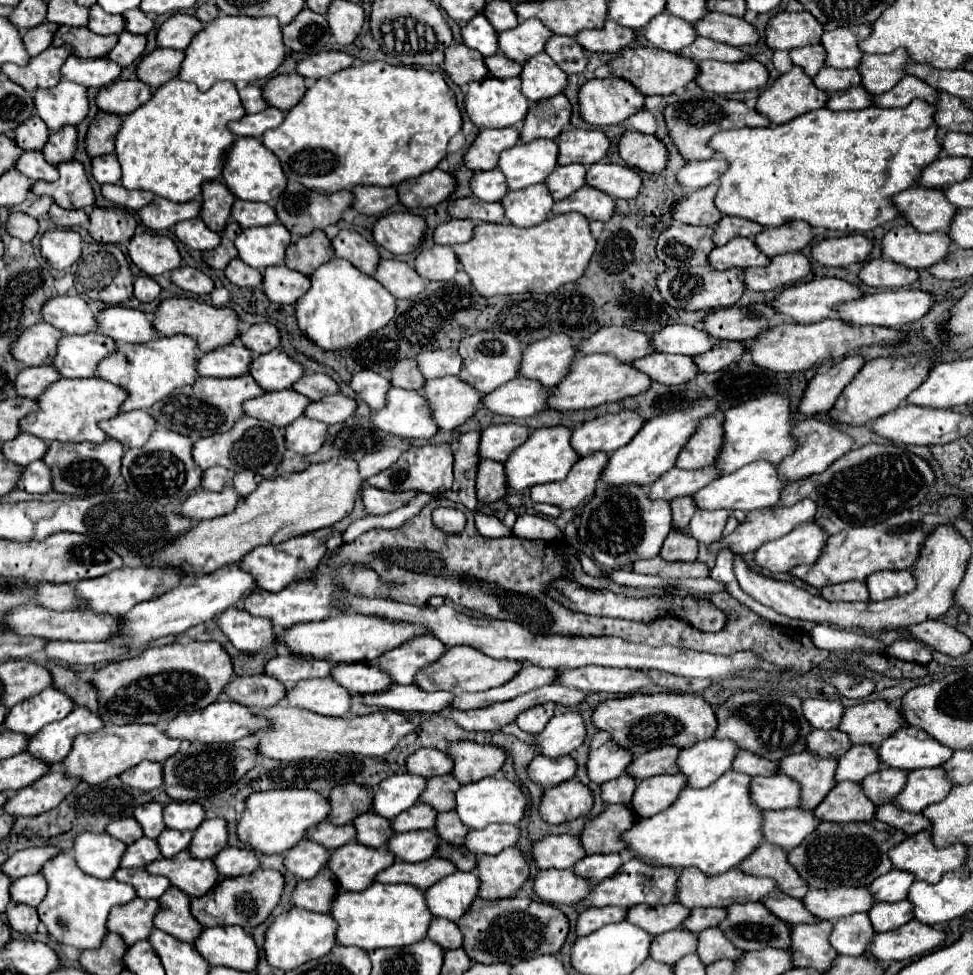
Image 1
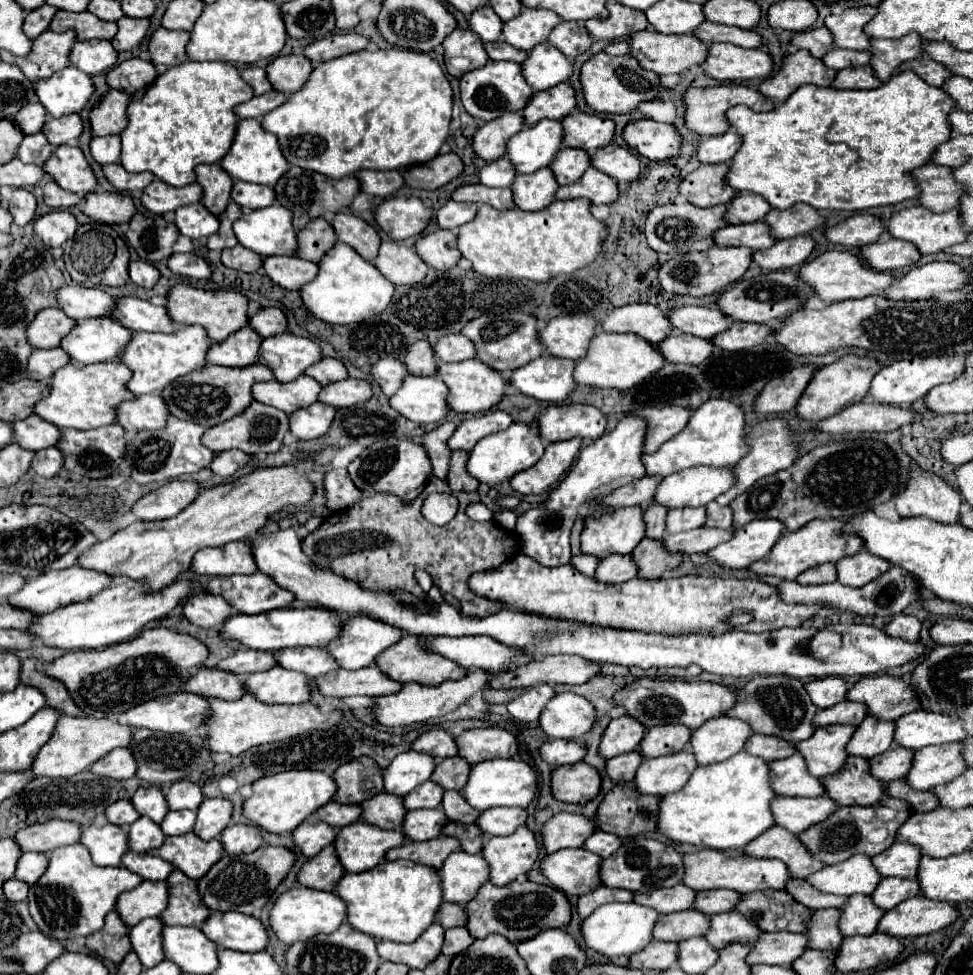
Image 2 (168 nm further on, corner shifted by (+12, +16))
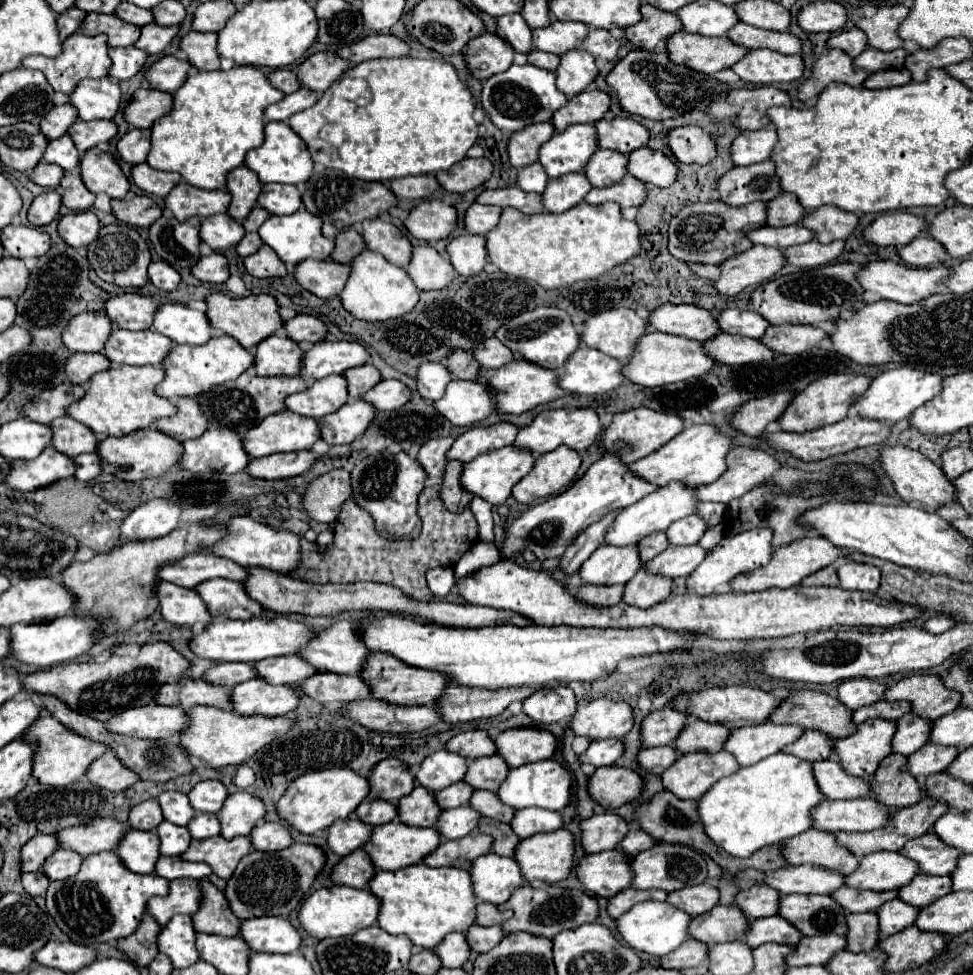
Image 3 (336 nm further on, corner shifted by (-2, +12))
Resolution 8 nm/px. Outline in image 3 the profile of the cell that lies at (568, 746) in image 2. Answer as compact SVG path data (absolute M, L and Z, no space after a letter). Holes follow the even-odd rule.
M595 740L591 742L591 746L587 748L587 752L583 756L579 756L581 762L589 762L595 766L611 766L615 764L615 760L625 752L625 746L621 740Z

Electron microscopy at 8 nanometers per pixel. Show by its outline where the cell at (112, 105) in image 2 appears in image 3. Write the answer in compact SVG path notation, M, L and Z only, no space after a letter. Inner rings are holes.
M139 88L133 94L131 104L125 110L125 118L135 128L151 128L153 122L161 116L167 116L173 110L173 96L153 88Z

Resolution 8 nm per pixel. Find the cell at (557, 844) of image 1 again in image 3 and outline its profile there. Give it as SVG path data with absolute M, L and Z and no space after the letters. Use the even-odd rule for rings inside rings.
M597 814L583 820L579 826L583 834L583 848L587 854L617 848L629 832L627 822L617 814Z

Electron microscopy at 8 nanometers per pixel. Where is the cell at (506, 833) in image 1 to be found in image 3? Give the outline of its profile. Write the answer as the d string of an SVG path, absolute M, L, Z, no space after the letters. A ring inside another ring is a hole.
M523 808L515 814L511 828L519 838L529 838L533 834L541 832L553 832L563 828L563 816L561 812L551 812L551 810L541 810L541 808Z

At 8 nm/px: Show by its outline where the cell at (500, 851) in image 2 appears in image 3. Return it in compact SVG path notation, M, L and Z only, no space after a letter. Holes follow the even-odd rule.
M561 828L549 834L535 834L519 842L515 860L527 882L543 880L549 884L561 882L571 874L575 854L575 838Z

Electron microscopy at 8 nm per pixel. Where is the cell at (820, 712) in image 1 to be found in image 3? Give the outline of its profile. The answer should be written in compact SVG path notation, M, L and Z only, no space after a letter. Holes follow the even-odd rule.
M855 678L855 680L843 680L837 688L837 698L851 710L857 710L861 706L869 706L873 702L879 702L885 694L887 686L879 684L871 678Z

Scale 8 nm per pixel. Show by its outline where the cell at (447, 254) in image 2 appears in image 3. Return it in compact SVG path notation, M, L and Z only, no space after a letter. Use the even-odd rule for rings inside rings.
M463 234L449 242L447 254L461 276L475 276L483 270L483 266L487 264L485 242L485 236L473 234Z

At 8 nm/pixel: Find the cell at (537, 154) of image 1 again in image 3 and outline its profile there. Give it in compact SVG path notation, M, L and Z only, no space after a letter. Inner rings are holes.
M575 124L565 132L557 132L539 154L539 162L547 168L551 178L583 172L587 160L597 150L597 130L595 124Z

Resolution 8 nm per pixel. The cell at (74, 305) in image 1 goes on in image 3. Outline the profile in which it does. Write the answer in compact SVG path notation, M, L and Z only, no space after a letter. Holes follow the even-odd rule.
M119 294L105 302L105 312L115 326L125 330L149 330L159 302L143 294Z

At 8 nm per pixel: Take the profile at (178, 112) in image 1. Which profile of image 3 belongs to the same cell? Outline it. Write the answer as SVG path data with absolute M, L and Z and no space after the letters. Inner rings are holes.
M233 66L229 72L197 72L173 94L173 112L157 120L151 128L151 152L147 164L183 166L161 168L179 172L191 186L203 190L225 188L227 174L243 166L245 154L263 144L263 112L269 104L279 102L285 94L271 86L269 78L255 66Z

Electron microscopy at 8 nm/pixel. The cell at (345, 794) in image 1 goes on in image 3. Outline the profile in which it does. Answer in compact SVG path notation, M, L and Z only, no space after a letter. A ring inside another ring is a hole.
M387 758L373 768L373 772L369 774L369 784L369 800L383 798L397 804L399 798L407 796L415 788L415 776L405 762L397 758Z

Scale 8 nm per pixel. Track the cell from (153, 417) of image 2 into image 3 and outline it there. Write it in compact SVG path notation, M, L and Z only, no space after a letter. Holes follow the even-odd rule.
M179 398L177 404L179 412L175 416L157 420L155 426L175 440L189 440L197 438L207 430L207 416L203 414L199 402L195 398Z

